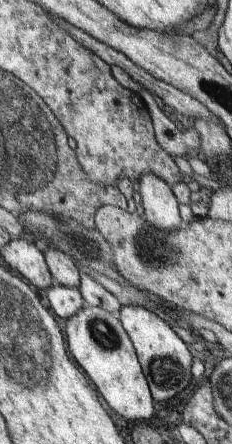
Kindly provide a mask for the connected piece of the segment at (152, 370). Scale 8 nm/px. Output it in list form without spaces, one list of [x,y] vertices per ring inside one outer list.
[[[123,306],[117,313],[125,331],[134,345],[139,363],[145,374],[154,399],[167,401],[181,393],[191,383],[191,359],[193,356],[168,321],[146,307]]]

